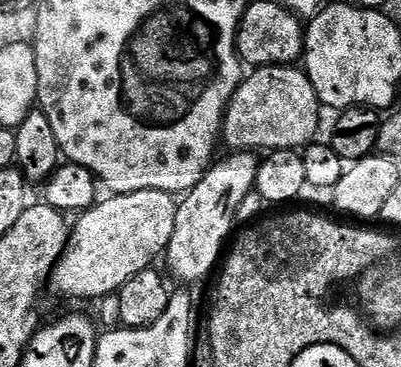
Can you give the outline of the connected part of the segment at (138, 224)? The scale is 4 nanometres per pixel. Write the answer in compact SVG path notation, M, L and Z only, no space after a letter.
M140 190L132 194L107 195L99 199L93 208L86 209L73 221L70 230L70 243L66 245L64 254L56 262L48 281L49 291L58 296L75 296L78 300L93 300L98 302L103 296L118 293L128 282L128 278L136 278L155 263L157 256L165 253L172 242L172 230L176 230L176 214L179 201L169 192L160 190Z

